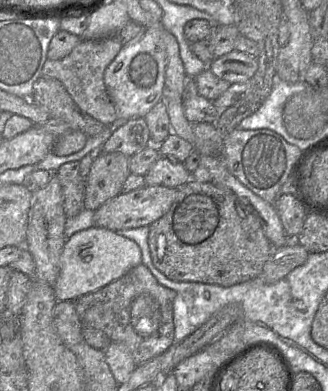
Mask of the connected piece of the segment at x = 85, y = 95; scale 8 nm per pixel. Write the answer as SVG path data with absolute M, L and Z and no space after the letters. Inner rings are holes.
M118 34L97 40L82 38L81 42L63 59L51 60L48 58L43 66L43 75L62 82L82 111L106 127L110 126L116 123L118 114L107 92L104 74L106 68L115 59L122 47L123 43L118 38Z

